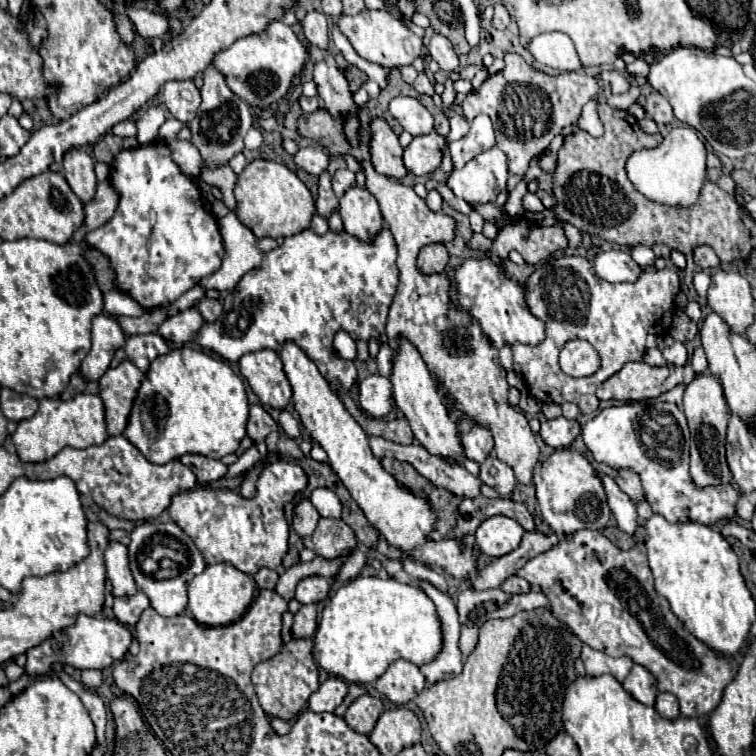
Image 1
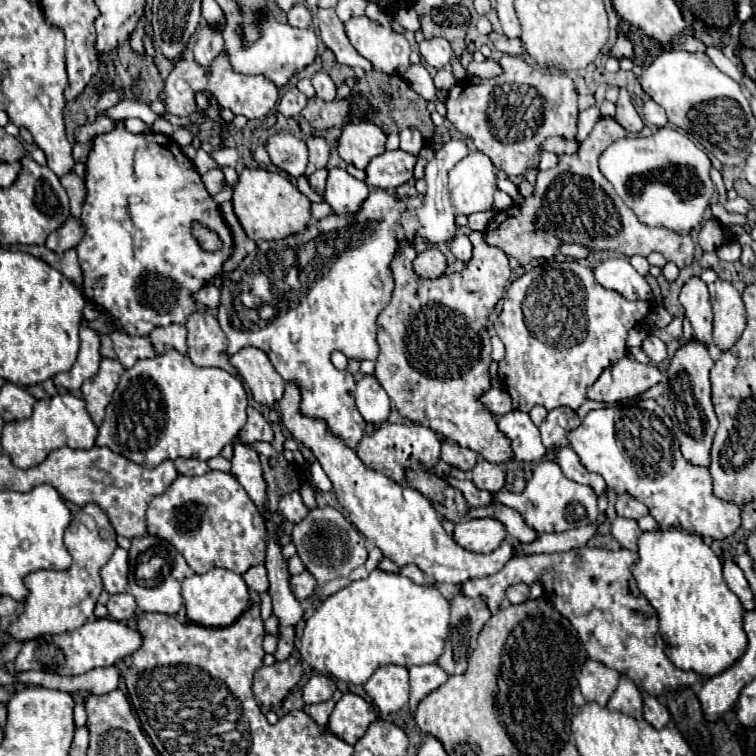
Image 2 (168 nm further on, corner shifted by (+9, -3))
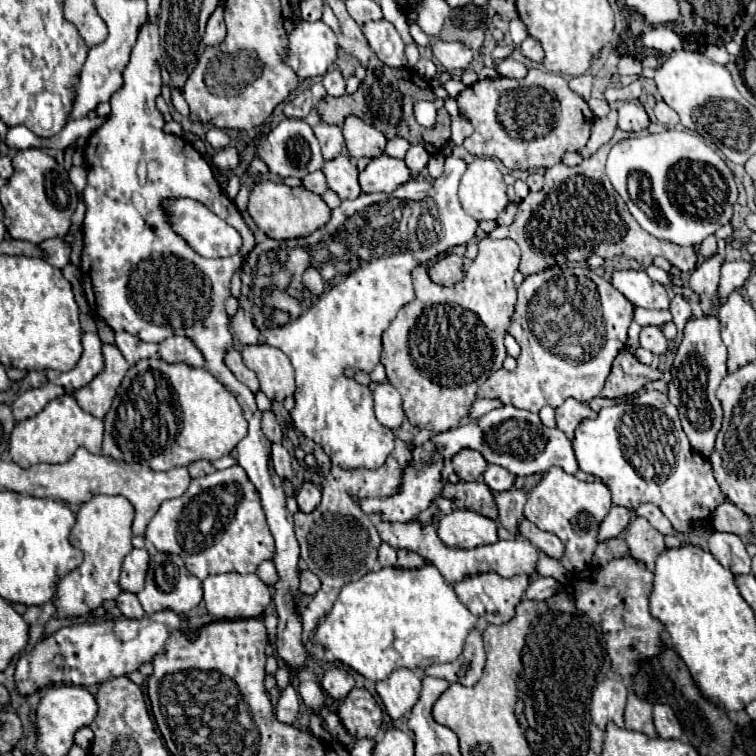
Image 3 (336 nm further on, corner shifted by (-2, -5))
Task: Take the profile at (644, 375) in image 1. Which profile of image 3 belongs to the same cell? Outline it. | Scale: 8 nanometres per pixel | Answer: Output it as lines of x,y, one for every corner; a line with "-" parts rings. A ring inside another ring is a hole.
622,349
614,359
612,371
600,395
610,399
622,399
624,395
632,395
642,389
648,381
656,381
660,377
662,373
658,369
642,365
628,349

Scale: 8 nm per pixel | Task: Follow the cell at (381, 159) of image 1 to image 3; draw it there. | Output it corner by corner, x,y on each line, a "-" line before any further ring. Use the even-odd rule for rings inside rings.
350,115
342,123
342,133
346,137
346,149
350,157
378,157
384,153
386,137
376,131
372,125
366,125
362,119

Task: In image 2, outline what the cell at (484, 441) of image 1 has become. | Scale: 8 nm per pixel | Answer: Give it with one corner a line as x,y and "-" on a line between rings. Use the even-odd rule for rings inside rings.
445,441
441,447
441,459
453,467
459,467
463,471
469,471
475,467
477,453
471,449
463,449
453,441

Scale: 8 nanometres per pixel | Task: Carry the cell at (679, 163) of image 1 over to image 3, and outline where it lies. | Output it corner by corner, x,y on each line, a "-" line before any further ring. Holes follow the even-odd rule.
668,129
658,135
644,135
618,141
608,155
606,173
618,195
626,201
628,211
644,231
656,239
676,245
700,245
708,235
714,235
722,225
730,223
738,199
738,187
724,159
708,145
708,141
692,131

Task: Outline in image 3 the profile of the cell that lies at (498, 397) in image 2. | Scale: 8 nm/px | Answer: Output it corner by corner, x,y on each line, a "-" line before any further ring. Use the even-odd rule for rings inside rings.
476,399
476,401
472,401
472,405
470,405
468,419
476,419
476,417
488,413
488,409
496,409
496,405
502,405
502,403
500,403
500,401
488,401
488,399

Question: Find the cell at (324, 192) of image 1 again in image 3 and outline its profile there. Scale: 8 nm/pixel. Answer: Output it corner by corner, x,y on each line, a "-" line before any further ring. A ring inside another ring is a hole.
316,123
314,127
314,135
320,141
322,147
322,155
328,161
328,157
336,157
336,153
340,153
342,145
344,145
344,137
342,137
342,129
338,125
330,125
330,123

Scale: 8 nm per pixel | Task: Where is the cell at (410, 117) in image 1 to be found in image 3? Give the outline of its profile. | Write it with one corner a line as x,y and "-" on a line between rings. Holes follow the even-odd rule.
412,145
412,147
408,149
408,153
406,153
404,163
406,163
406,167
410,169
412,177
418,177
418,173
420,173
420,171
426,167
426,163
428,163
428,153
426,153
426,149
424,149
422,145

